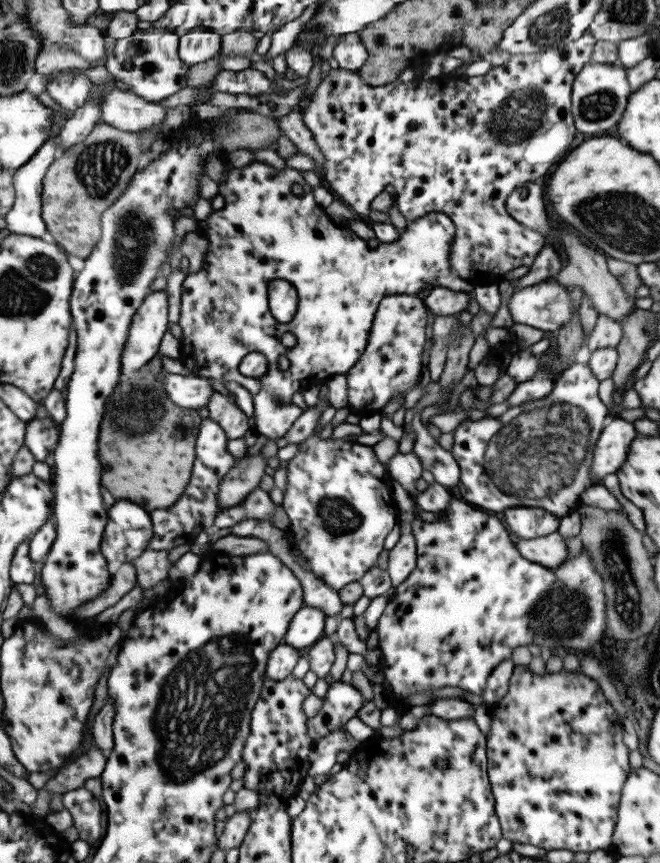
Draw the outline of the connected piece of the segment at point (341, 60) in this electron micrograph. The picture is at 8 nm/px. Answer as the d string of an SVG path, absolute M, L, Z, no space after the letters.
M358 33L339 35L337 44L332 50L332 57L337 61L337 66L353 72L363 66L367 55Z

